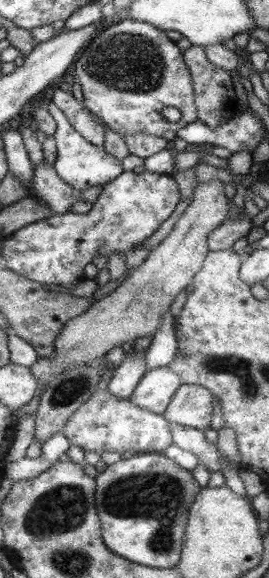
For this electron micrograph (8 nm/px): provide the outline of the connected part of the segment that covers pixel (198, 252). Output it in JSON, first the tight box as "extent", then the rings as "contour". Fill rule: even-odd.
{"extent":[28,180,228,395],"contour":[[[208,180],[208,182],[200,182],[196,184],[190,197],[190,202],[174,223],[171,231],[166,237],[151,248],[148,257],[140,266],[132,268],[122,279],[122,282],[114,288],[108,296],[92,303],[82,314],[66,320],[64,326],[58,330],[56,338],[54,338],[54,356],[48,358],[37,357],[36,360],[28,367],[30,375],[36,383],[34,395],[39,395],[47,390],[50,378],[60,371],[64,371],[64,367],[72,363],[86,363],[94,359],[101,359],[105,354],[116,346],[121,346],[125,342],[132,344],[136,338],[150,337],[152,333],[160,327],[163,322],[164,311],[168,311],[170,304],[179,293],[191,284],[191,280],[195,274],[203,266],[203,261],[207,257],[207,240],[208,235],[220,226],[220,223],[227,219],[228,201],[224,194],[222,182],[219,180]]]}

